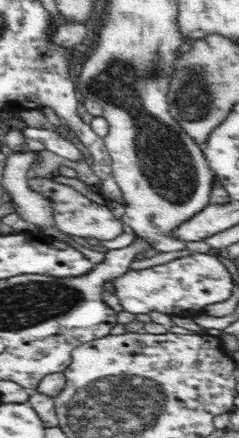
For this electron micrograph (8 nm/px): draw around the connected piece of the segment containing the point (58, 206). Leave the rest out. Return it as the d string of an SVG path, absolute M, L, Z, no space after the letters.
M43 177L27 178L27 184L31 187L31 194L43 194L51 202L53 208L53 221L57 229L66 235L81 238L97 238L97 240L113 240L123 232L121 220L115 218L108 205L101 205L91 201L73 187L56 182L53 178Z

